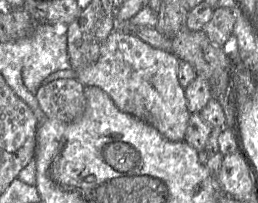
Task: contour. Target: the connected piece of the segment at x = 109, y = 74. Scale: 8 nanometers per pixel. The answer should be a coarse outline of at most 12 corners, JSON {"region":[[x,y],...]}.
{"region":[[114,30],[76,71],[170,141],[190,117],[180,60]]}

